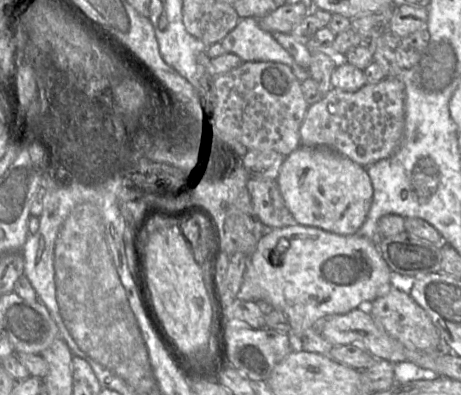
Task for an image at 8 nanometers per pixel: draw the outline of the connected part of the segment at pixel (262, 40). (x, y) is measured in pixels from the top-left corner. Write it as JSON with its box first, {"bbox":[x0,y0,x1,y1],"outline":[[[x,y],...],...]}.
{"bbox":[220,18,310,82],"outline":[[[241,18],[220,43],[227,53],[234,53],[243,62],[278,62],[290,67],[300,82],[310,77],[309,71],[296,64],[272,34],[261,29],[255,18]]]}

